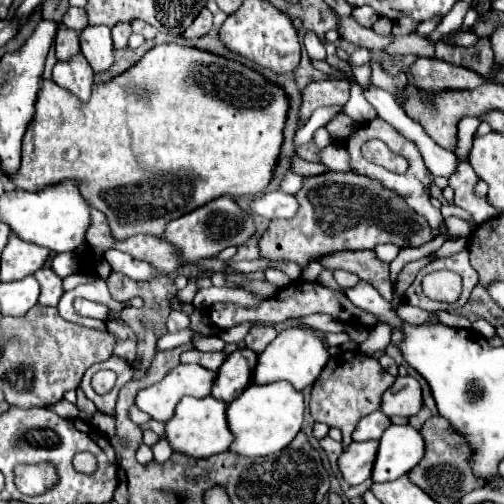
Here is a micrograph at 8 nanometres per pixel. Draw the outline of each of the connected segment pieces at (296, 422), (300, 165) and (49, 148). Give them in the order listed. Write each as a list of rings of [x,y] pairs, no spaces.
[[[279,380],[273,384],[251,384],[227,408],[227,422],[231,432],[235,434],[235,444],[231,444],[231,450],[241,452],[241,456],[249,458],[279,452],[301,430],[303,414],[305,414],[303,392],[295,390],[289,382]]]
[[[295,156],[293,158],[293,172],[301,174],[301,176],[317,176],[317,174],[329,172],[329,168],[325,164],[311,164],[311,162]]]
[[[171,42],[171,44],[155,46],[131,70],[123,72],[121,76],[113,78],[111,82],[93,86],[93,96],[91,96],[89,104],[85,104],[85,108],[81,108],[81,104],[77,104],[77,100],[73,100],[73,96],[69,96],[69,92],[65,92],[61,86],[53,84],[53,80],[43,82],[35,106],[37,106],[37,112],[25,132],[21,166],[11,178],[13,184],[21,190],[33,192],[33,190],[45,188],[49,184],[59,184],[61,180],[77,180],[81,184],[81,194],[85,196],[85,200],[89,200],[89,204],[93,208],[101,210],[107,216],[113,236],[119,240],[121,238],[127,240],[129,236],[135,236],[135,234],[161,236],[161,232],[165,230],[165,224],[169,224],[169,220],[175,220],[175,218],[179,218],[179,216],[219,198],[219,196],[255,196],[255,194],[261,194],[263,190],[267,190],[267,186],[273,178],[273,170],[277,166],[279,154],[281,154],[281,146],[283,146],[283,128],[285,128],[285,120],[287,120],[287,112],[289,112],[289,98],[281,86],[265,80],[257,70],[253,70],[237,60],[227,60],[227,58],[221,58],[207,50],[179,46],[179,44]]]

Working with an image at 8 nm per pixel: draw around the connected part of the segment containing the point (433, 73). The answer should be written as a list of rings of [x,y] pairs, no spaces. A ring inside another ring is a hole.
[[[419,58],[411,66],[411,76],[409,76],[409,84],[427,92],[439,92],[447,88],[471,90],[475,86],[481,86],[483,82],[487,80],[477,76],[473,70],[453,66],[449,62],[435,58]]]

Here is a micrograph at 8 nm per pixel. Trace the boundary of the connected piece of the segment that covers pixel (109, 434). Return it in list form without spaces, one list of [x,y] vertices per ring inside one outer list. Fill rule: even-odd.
[[[97,412],[93,417],[91,424],[97,428],[106,438],[112,438],[115,435],[115,418],[109,415]]]

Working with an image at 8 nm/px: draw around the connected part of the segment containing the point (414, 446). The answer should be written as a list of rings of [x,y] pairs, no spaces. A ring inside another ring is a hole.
[[[409,424],[389,426],[381,436],[377,460],[373,466],[373,482],[389,482],[411,472],[425,454],[421,432]]]

